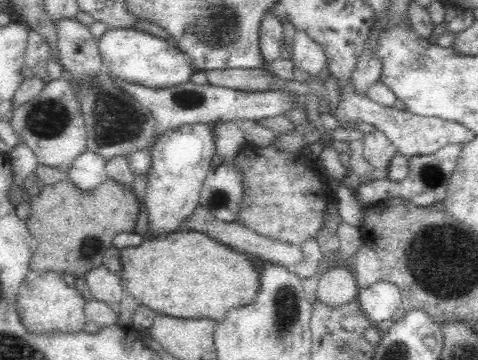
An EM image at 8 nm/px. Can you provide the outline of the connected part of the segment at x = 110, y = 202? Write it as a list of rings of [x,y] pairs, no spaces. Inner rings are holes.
[[[107,177],[91,191],[80,191],[70,179],[53,185],[44,185],[30,201],[29,216],[25,224],[29,234],[37,240],[37,248],[30,260],[30,272],[54,271],[75,280],[84,276],[90,269],[103,265],[104,254],[113,246],[114,238],[120,232],[134,232],[140,214],[140,203],[132,185],[122,185]]]

